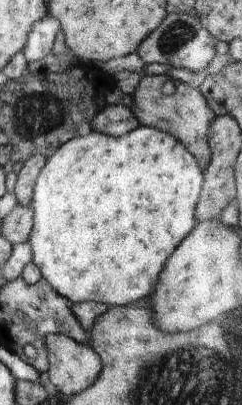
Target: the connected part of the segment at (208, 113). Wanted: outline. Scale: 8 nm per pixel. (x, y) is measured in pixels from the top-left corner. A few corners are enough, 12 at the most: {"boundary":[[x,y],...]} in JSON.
{"boundary":[[142,74],[130,109],[142,125],[180,139],[201,170],[216,116],[205,97],[167,75]]}

